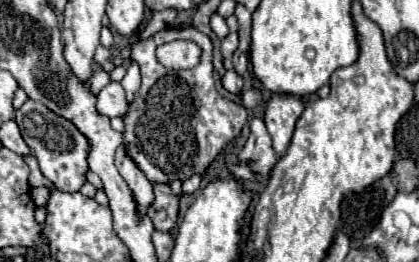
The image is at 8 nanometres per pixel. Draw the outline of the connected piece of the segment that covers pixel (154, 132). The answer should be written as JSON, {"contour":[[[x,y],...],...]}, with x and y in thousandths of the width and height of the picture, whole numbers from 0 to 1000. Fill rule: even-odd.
{"contour":[[[399,103],[317,172],[313,225],[337,263],[337,340],[327,378],[308,401],[308,431],[298,447],[294,553],[303,561],[308,592],[365,698],[408,698],[418,683],[442,691],[461,660],[484,668],[518,584],[570,523],[594,447],[580,401],[527,370],[513,340],[504,149],[465,103]],[[413,149],[465,156],[484,187],[480,240],[446,271],[399,271],[370,225],[370,187],[375,172]]]}

